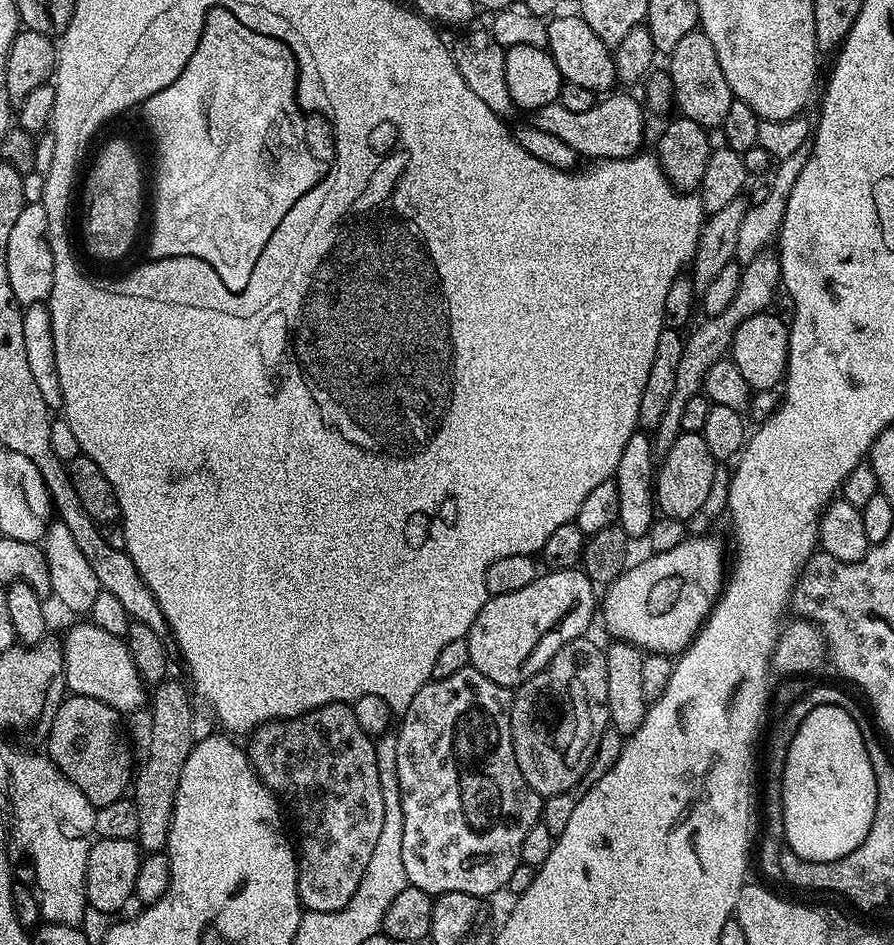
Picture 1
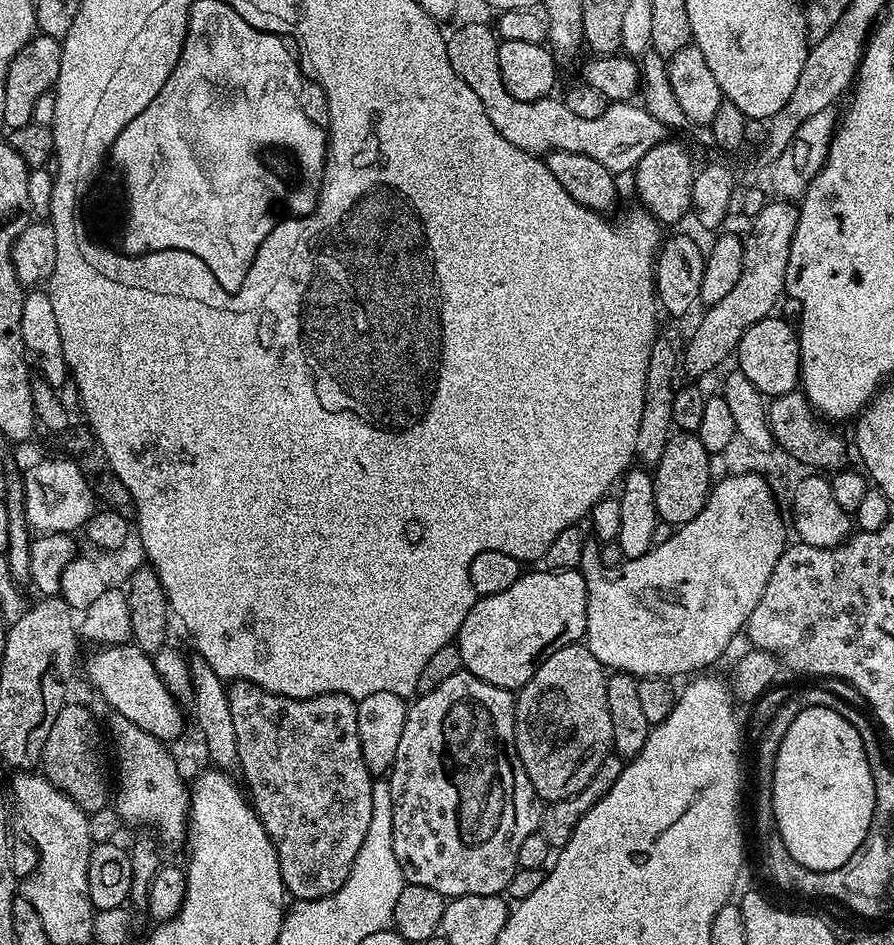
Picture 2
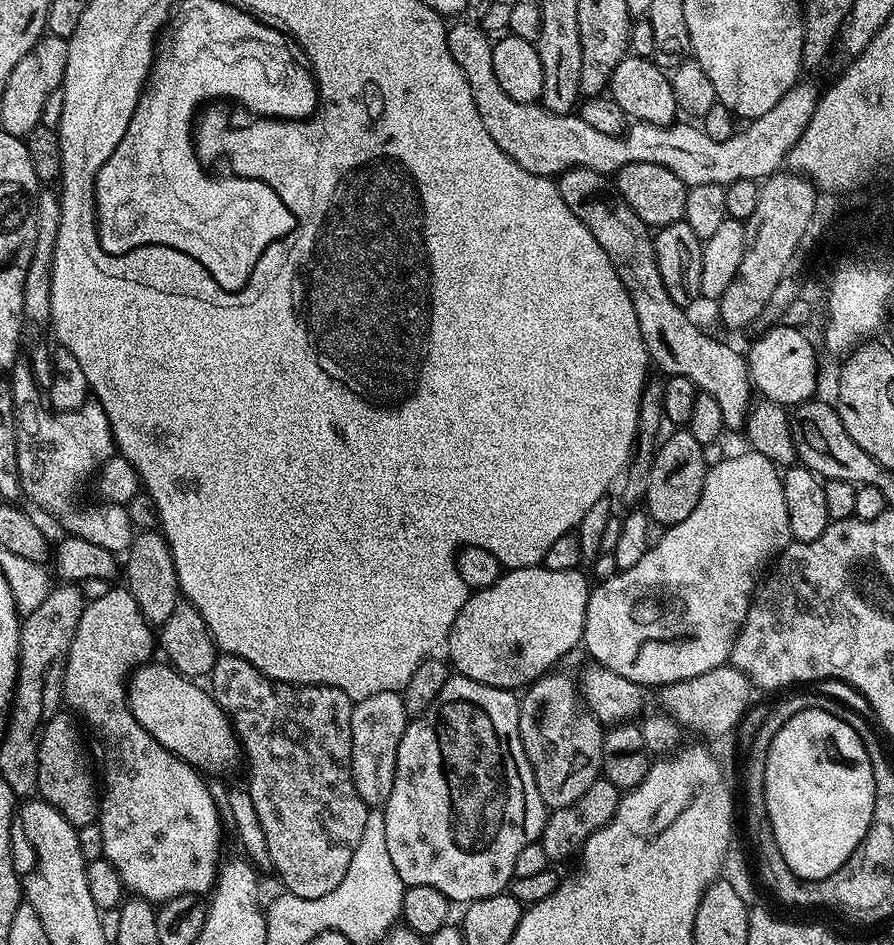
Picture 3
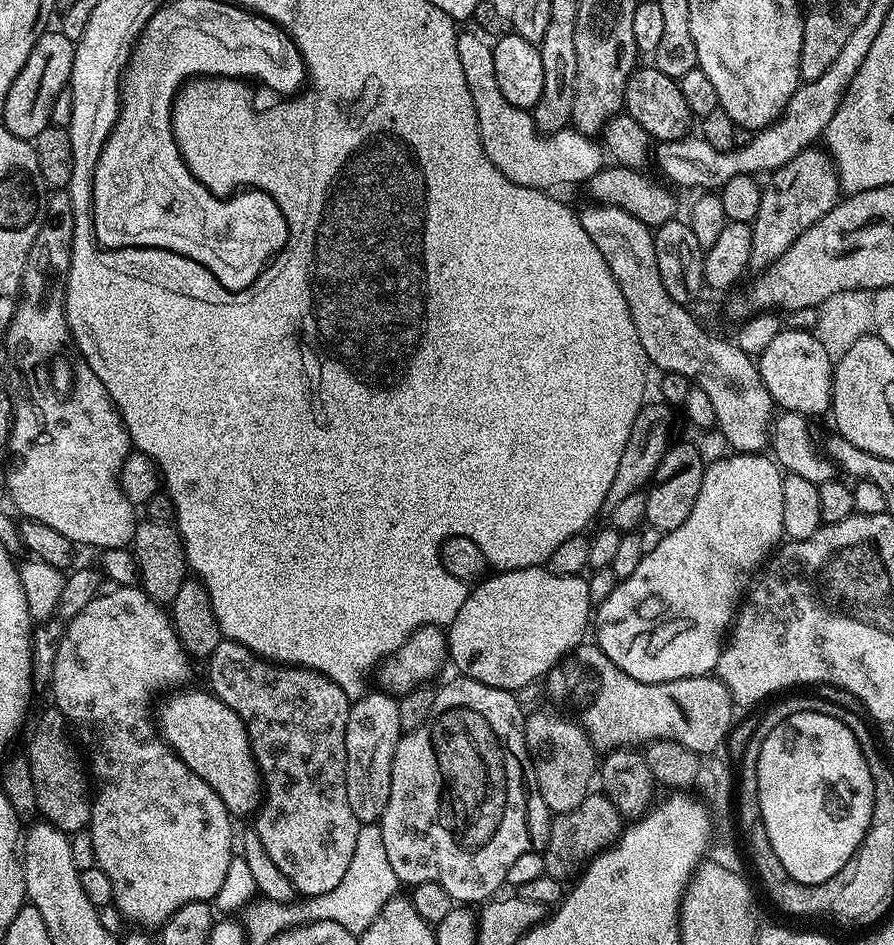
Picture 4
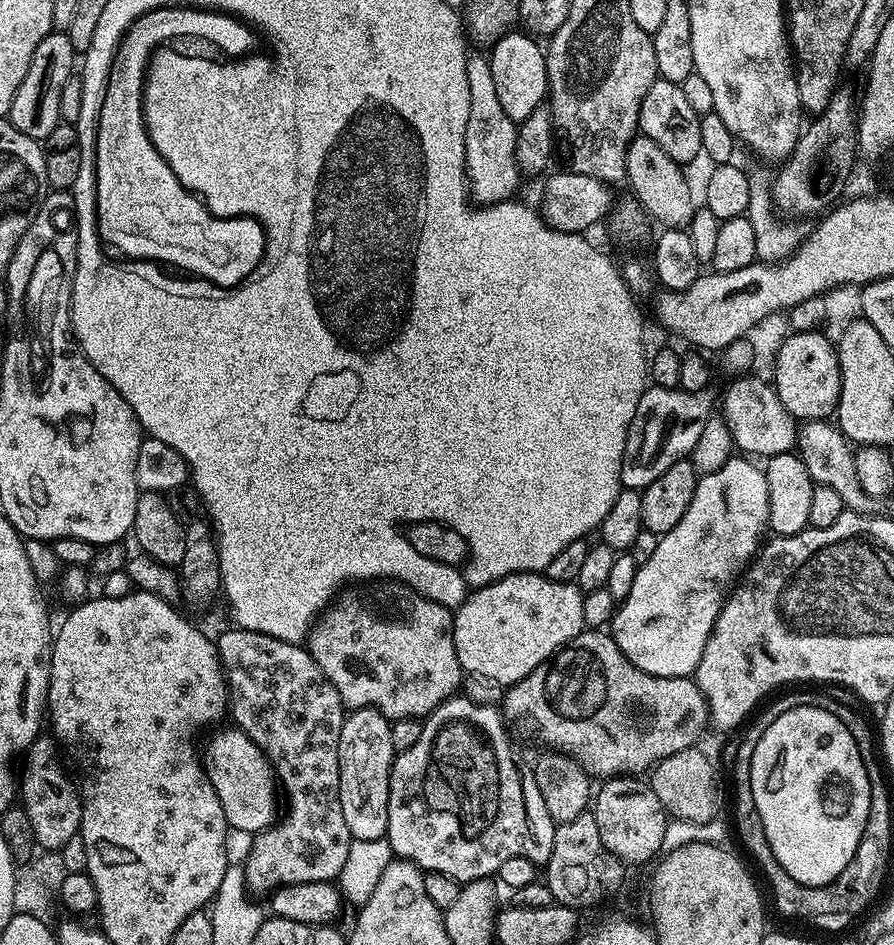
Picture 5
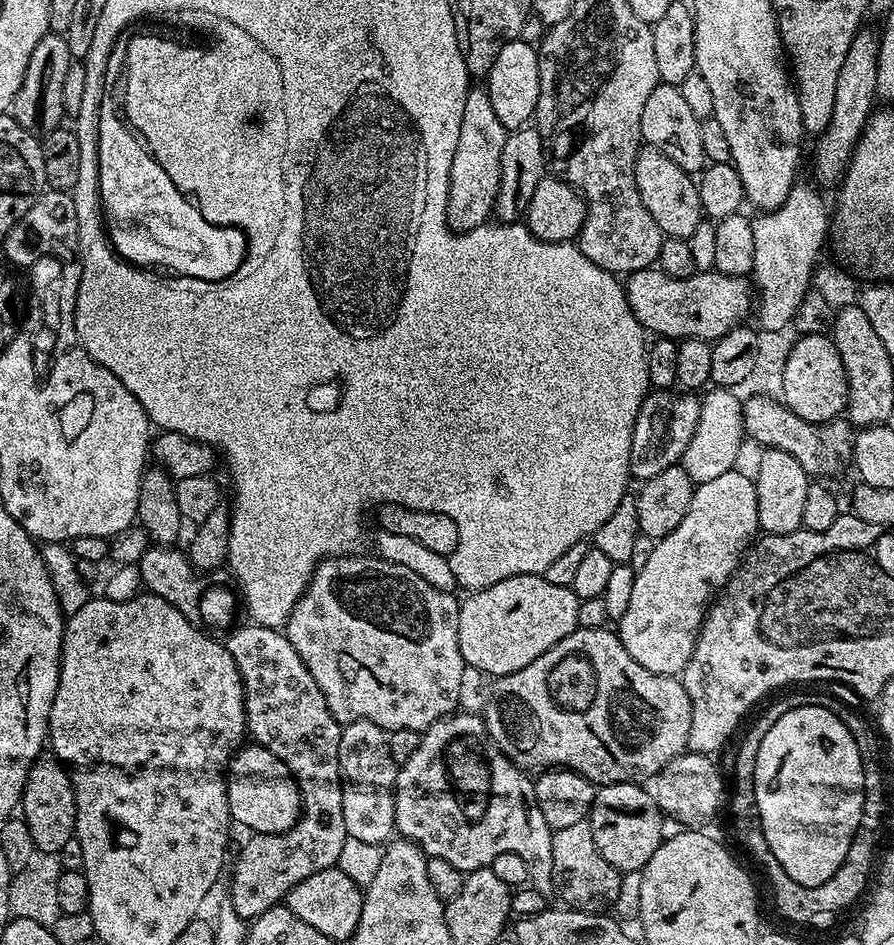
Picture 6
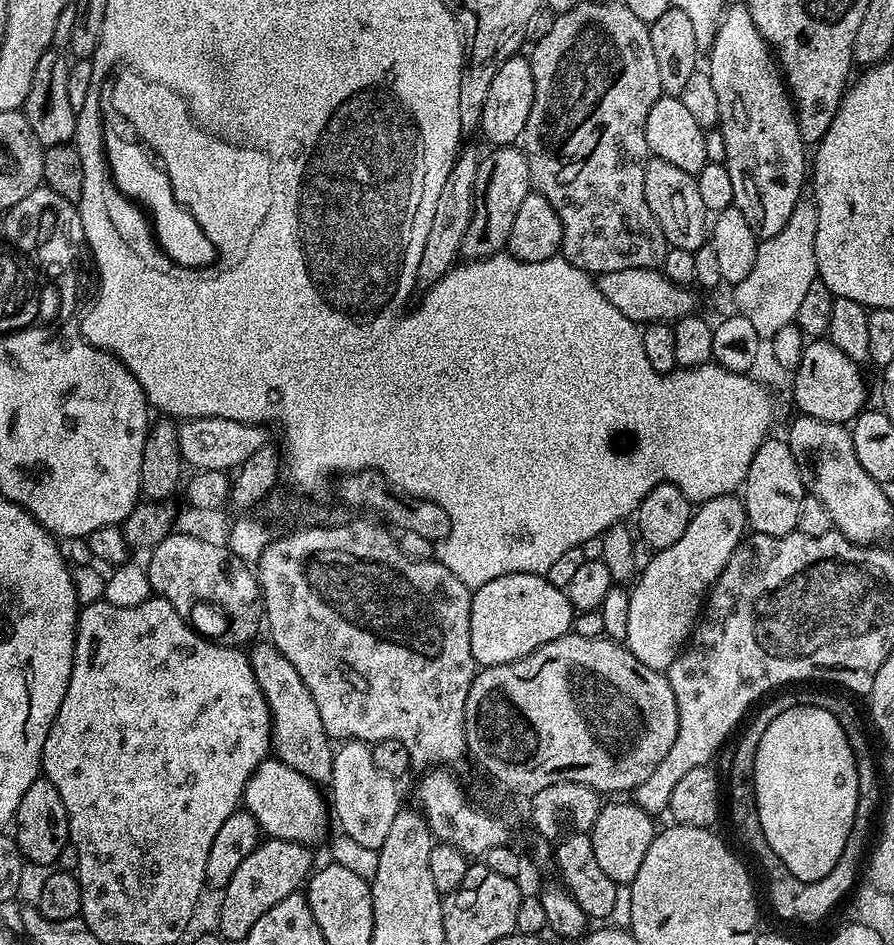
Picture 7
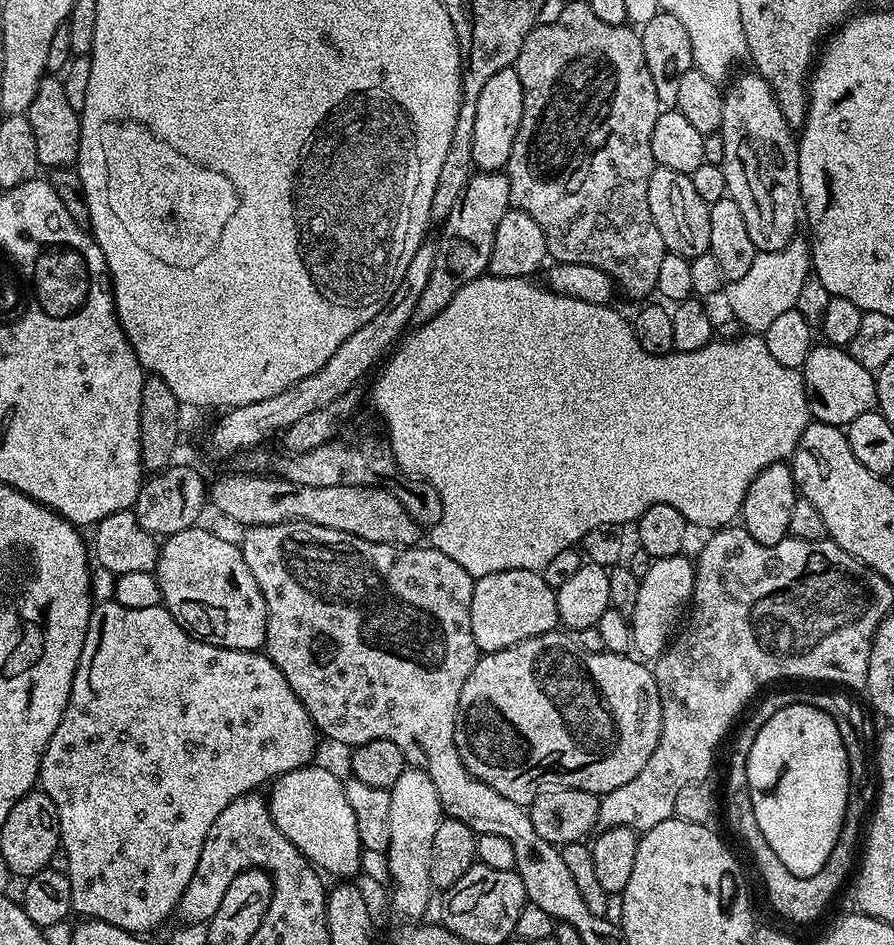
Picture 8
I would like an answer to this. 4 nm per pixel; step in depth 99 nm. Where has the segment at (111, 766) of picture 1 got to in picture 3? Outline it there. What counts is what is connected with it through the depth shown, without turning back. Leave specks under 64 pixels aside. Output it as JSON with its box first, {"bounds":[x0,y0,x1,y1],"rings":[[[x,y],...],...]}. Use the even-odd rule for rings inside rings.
{"bounds":[36,710,100,829],"rings":[[[61,710],[44,723],[38,746],[38,782],[36,792],[39,799],[54,806],[77,829],[87,824],[97,823],[100,814],[98,776],[92,773],[92,764],[88,761],[88,752],[84,749],[84,740],[80,737],[81,725],[71,711]]]}

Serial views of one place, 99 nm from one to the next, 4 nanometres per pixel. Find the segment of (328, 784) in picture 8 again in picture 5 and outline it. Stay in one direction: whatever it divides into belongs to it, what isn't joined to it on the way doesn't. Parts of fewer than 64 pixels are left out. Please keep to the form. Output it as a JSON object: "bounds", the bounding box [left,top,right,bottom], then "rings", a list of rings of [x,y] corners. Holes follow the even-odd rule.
{"bounds":[202,726,276,834],"rings":[[[229,726],[221,732],[216,732],[208,740],[208,745],[202,748],[202,763],[204,772],[214,786],[214,794],[218,794],[218,802],[222,802],[222,814],[226,814],[229,829],[247,834],[263,832],[272,827],[276,812],[276,796],[272,793],[274,788],[274,773],[272,764],[268,761],[264,751],[252,741],[240,728]]]}

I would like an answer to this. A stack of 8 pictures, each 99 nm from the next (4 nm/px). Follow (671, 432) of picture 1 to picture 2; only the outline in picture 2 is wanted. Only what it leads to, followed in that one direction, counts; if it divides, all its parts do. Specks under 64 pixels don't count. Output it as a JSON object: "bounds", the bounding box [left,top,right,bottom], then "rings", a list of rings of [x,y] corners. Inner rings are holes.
{"bounds":[682,198,800,378],"rings":[[[779,198],[768,202],[757,216],[751,217],[752,233],[743,237],[742,275],[722,302],[705,311],[708,313],[697,322],[684,352],[682,348],[682,368],[692,375],[689,377],[700,378],[696,376],[714,371],[727,356],[729,359],[735,353],[742,334],[746,334],[754,322],[777,311],[786,292],[784,275],[799,217],[800,210],[795,203]]]}

